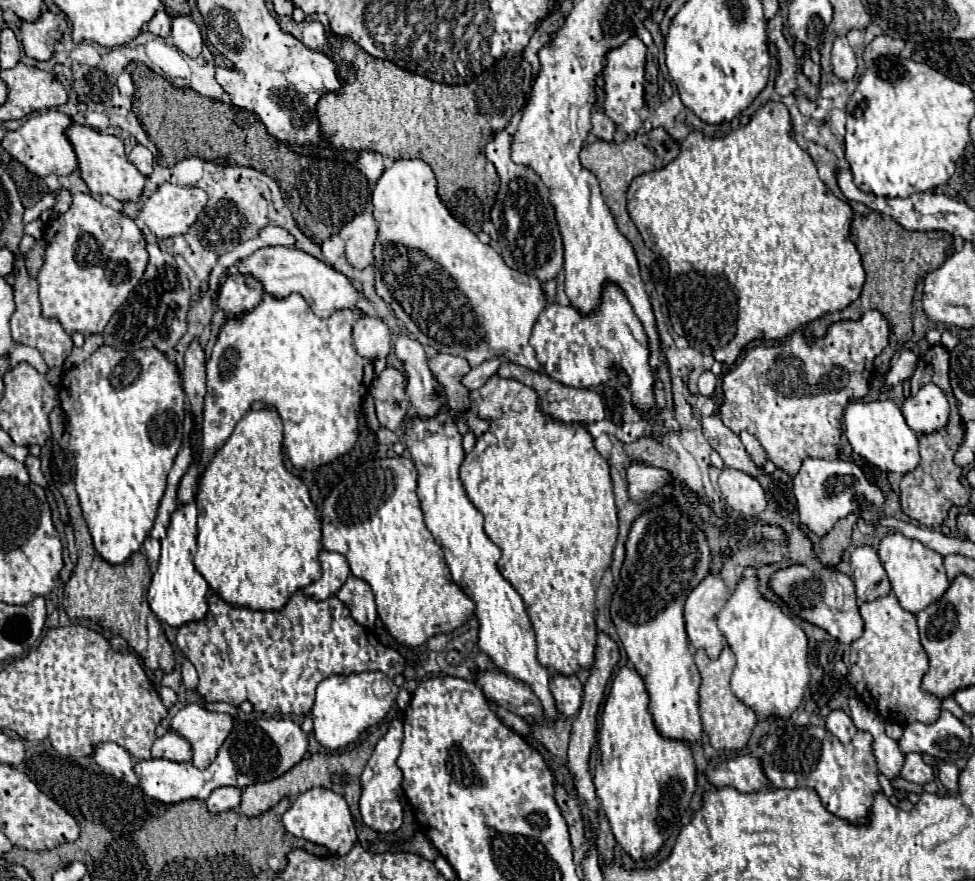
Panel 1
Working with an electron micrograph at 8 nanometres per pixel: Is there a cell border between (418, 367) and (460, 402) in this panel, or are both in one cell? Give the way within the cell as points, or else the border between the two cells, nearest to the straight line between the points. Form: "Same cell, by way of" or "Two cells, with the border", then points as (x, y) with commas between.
Two cells, with the border (430, 355), (428, 365), (429, 368), (432, 370), (433, 376), (435, 376), (435, 378), (438, 380), (440, 387)

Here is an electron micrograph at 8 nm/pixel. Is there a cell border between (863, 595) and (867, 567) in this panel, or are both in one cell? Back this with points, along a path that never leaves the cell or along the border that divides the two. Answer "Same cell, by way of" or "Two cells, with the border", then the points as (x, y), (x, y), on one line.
Same cell, by way of (863, 581)

